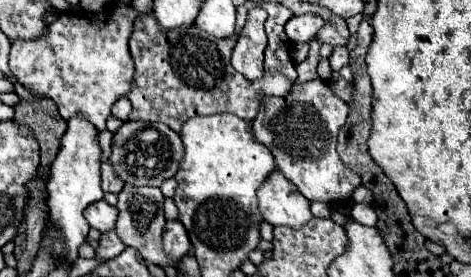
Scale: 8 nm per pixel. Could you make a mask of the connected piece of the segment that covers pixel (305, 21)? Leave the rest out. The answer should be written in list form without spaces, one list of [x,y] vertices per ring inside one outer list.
[[[293,16],[289,20],[289,24],[285,26],[285,32],[289,36],[289,40],[293,42],[309,42],[311,38],[317,36],[319,28],[323,26],[323,18],[321,16]]]

